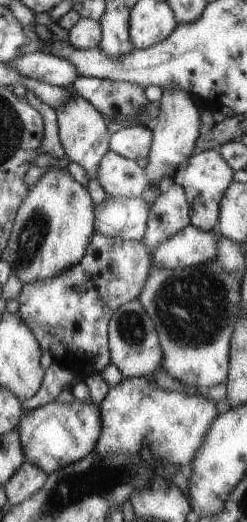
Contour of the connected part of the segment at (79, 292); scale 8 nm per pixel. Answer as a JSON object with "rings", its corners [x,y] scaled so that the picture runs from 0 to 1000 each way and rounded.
{"rings":[[[377,443],[332,494],[300,510],[251,517],[211,533],[89,544],[69,567],[69,602],[146,648],[158,667],[206,674],[227,699],[291,709],[308,720],[340,726],[405,716],[445,695],[433,655],[437,617],[478,586],[559,571],[559,563],[575,559],[575,548],[603,521],[599,487],[563,464],[482,460]]]}

